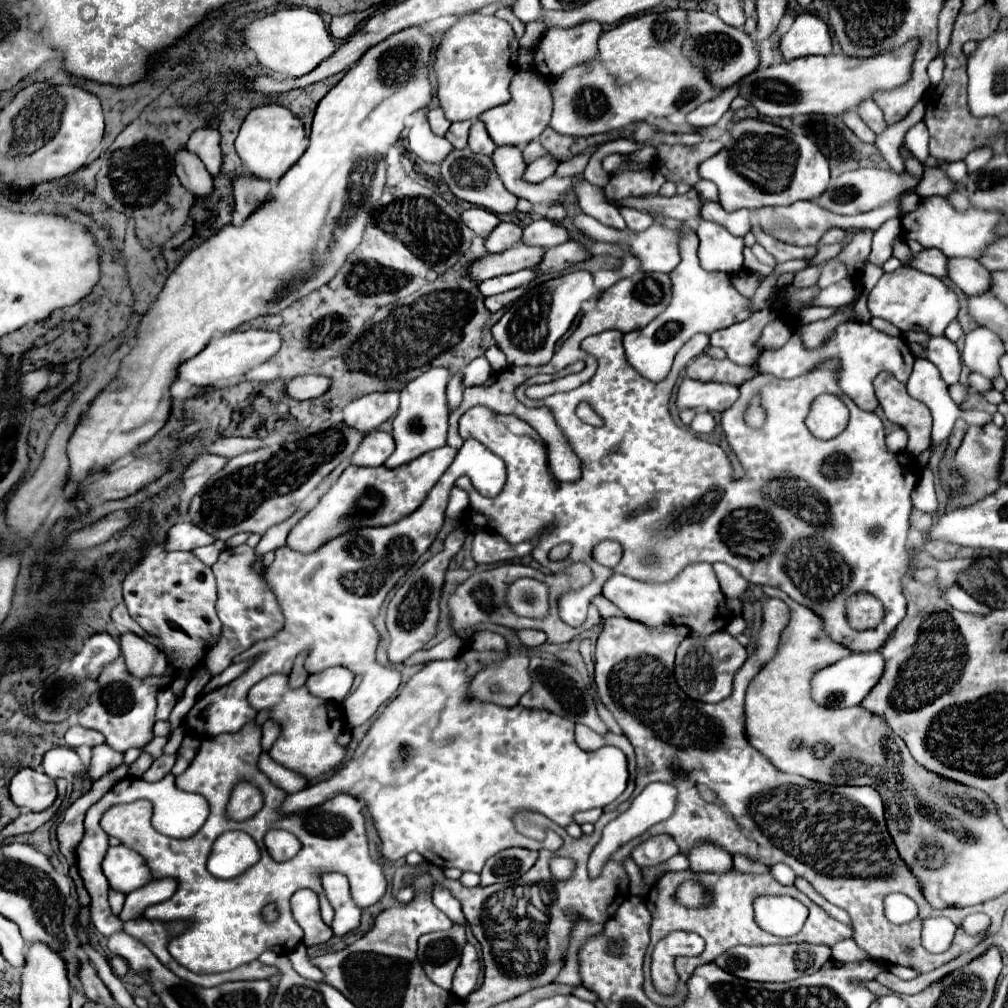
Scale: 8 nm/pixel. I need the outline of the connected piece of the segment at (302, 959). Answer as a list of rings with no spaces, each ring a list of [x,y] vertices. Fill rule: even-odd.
[[[298,944],[288,956],[290,956],[290,962],[292,962],[294,970],[296,970],[300,976],[304,976],[304,978],[312,978],[312,980],[316,980],[316,982],[322,982],[322,980],[324,980],[324,974],[308,962],[306,946],[304,946],[304,944]]]

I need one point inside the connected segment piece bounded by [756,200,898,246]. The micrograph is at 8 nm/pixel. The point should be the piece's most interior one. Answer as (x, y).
(802, 224)

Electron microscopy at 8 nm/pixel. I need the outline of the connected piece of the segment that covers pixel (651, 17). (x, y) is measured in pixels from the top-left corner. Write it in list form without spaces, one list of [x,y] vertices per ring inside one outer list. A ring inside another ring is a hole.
[[[668,10],[662,14],[642,14],[620,22],[616,28],[604,32],[598,40],[598,60],[588,62],[586,66],[572,68],[562,76],[550,82],[552,98],[554,98],[554,114],[550,126],[568,136],[592,136],[610,130],[622,130],[634,122],[646,120],[646,116],[662,116],[668,118],[680,110],[684,114],[698,108],[702,102],[712,100],[724,92],[724,88],[716,88],[704,68],[696,68],[682,54],[682,42],[686,40],[688,30],[688,12],[686,10]]]

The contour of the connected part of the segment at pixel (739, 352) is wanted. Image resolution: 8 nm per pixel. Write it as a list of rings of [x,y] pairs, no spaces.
[[[770,308],[760,310],[744,322],[732,324],[724,330],[718,330],[718,332],[710,334],[710,346],[722,348],[726,352],[728,360],[732,360],[736,364],[752,366],[760,356],[760,350],[754,344],[760,338],[762,328],[772,318],[774,318],[774,310],[770,310]]]

